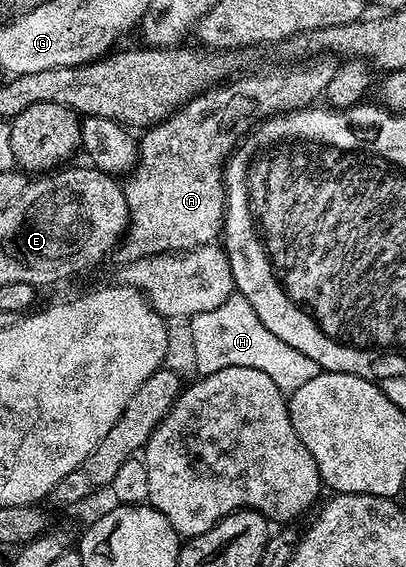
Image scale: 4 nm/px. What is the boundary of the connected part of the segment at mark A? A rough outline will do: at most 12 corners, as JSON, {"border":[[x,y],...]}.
{"border":[[338,63],[240,73],[139,136],[131,261],[224,229],[224,165],[315,104]]}

